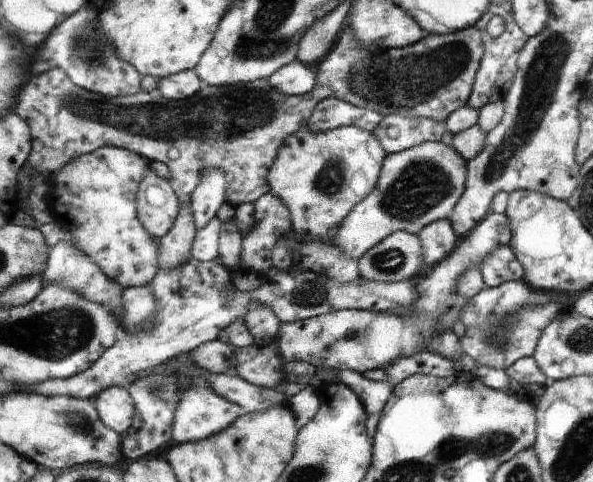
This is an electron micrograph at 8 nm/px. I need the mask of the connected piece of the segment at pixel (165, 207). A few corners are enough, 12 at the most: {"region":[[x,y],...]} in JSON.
{"region":[[149,167],[137,190],[137,213],[156,241],[180,208],[171,182]]}

